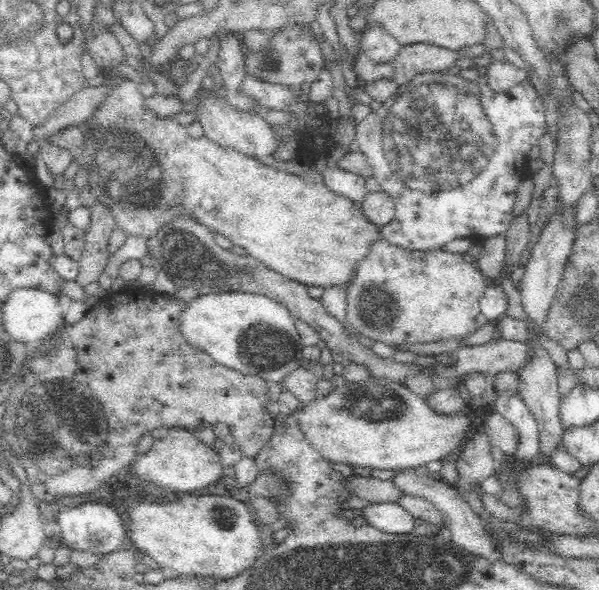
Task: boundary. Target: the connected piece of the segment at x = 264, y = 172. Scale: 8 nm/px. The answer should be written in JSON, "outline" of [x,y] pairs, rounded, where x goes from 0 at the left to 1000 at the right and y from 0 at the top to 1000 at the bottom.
{"outline":[[[210,134],[194,144],[152,197],[150,203],[147,203],[154,208],[157,227],[154,227],[154,232],[145,232],[147,249],[129,259],[130,281],[144,281],[147,278],[152,283],[145,302],[150,324],[160,339],[182,347],[194,373],[194,383],[199,383],[210,398],[232,397],[240,403],[249,403],[254,397],[260,397],[260,390],[274,376],[284,376],[284,369],[290,363],[301,363],[302,359],[302,363],[316,363],[329,369],[331,376],[342,380],[356,395],[361,393],[376,400],[389,415],[409,420],[412,431],[421,437],[431,439],[437,447],[449,451],[464,464],[481,471],[481,475],[492,475],[513,485],[538,485],[543,490],[558,483],[579,488],[588,476],[593,476],[594,456],[598,456],[599,444],[608,442],[614,434],[618,414],[639,403],[636,385],[614,371],[603,354],[601,342],[591,342],[579,332],[554,325],[543,314],[541,300],[533,283],[518,283],[508,298],[492,298],[491,295],[481,295],[476,290],[441,280],[434,271],[404,261],[394,253],[367,247],[366,242],[354,241],[344,231],[321,232],[314,227],[311,215],[289,205],[287,200],[270,202],[250,188],[240,188],[237,185],[237,166],[239,161],[224,137]]]}

